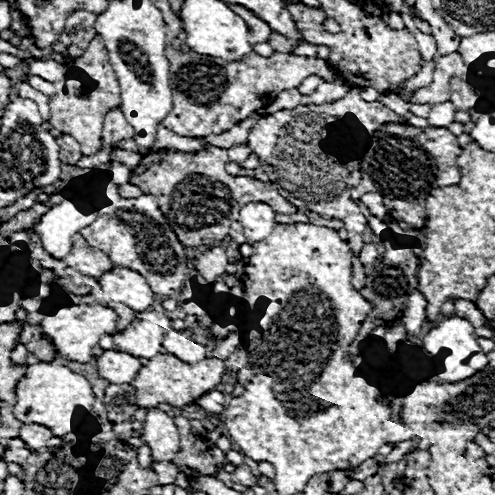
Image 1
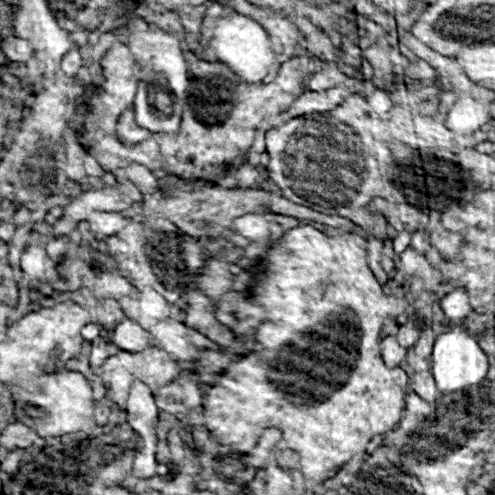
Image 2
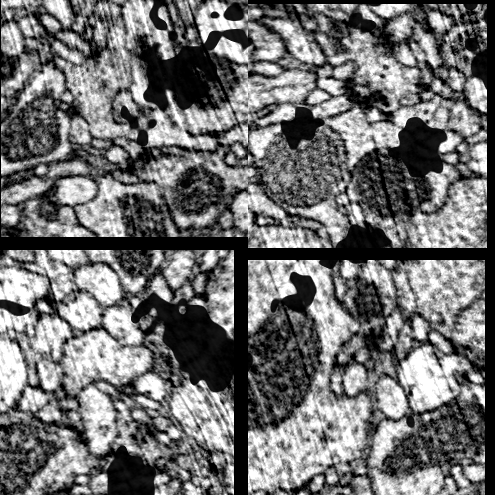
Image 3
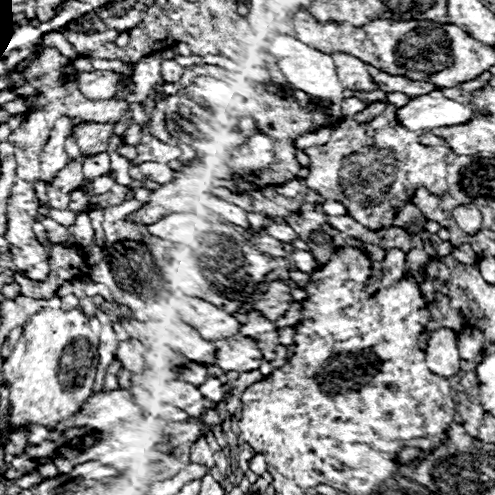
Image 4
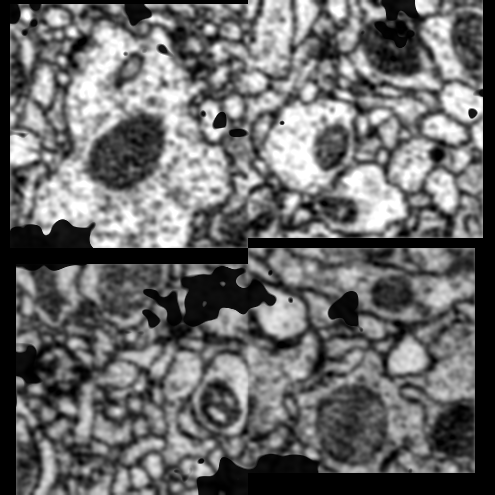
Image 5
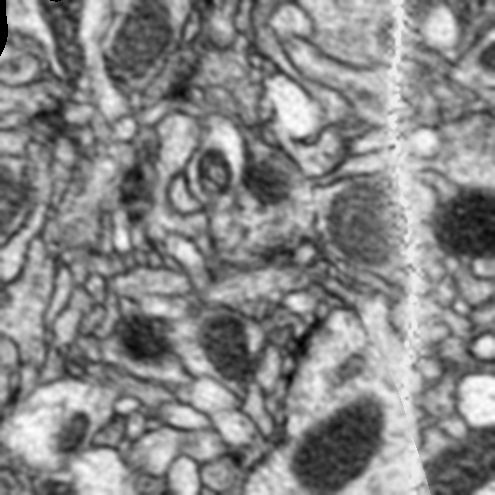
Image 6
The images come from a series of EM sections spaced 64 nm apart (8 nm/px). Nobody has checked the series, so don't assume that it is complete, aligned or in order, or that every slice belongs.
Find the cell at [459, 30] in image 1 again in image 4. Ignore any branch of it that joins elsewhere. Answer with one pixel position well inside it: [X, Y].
[442, 56]

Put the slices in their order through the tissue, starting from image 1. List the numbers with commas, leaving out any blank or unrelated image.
1, 3, 2, 6, 5, 4

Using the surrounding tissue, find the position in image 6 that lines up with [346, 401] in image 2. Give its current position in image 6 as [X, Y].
[367, 486]

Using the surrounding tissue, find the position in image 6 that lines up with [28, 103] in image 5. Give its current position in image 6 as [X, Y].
[251, 390]

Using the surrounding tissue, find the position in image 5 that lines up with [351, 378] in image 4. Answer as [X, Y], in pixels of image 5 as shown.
[136, 160]

